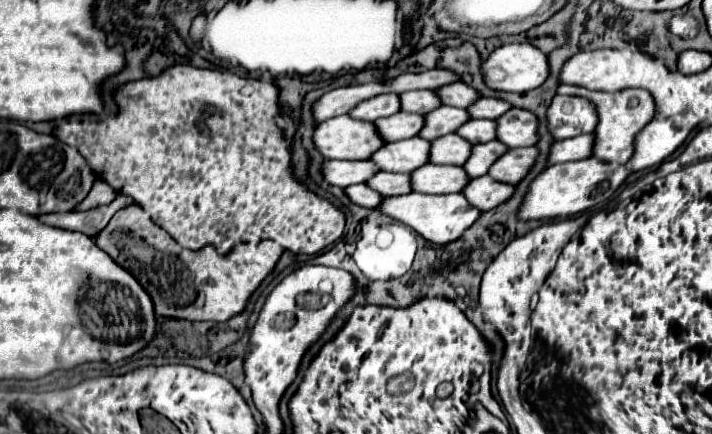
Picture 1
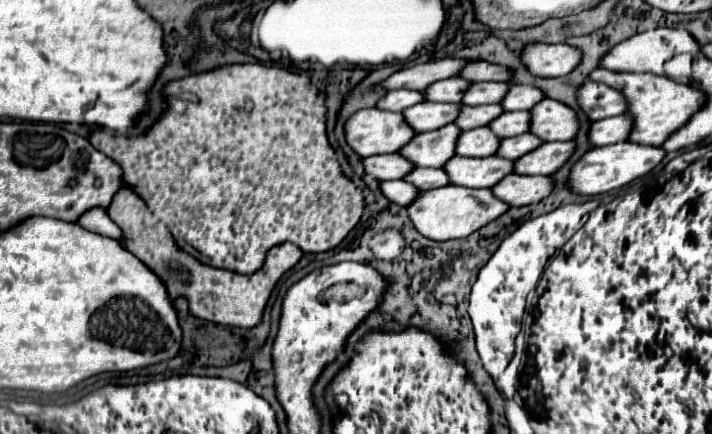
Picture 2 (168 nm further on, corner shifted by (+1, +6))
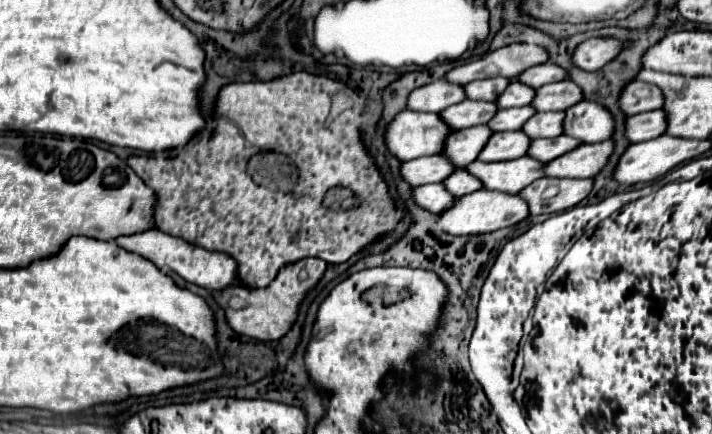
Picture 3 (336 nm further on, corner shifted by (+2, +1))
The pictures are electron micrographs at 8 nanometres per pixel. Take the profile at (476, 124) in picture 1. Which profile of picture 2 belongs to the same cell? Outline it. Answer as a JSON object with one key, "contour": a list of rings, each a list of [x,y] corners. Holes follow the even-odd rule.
{"contour":[[[512,111],[512,113],[502,113],[502,117],[496,117],[496,121],[490,121],[490,129],[494,129],[494,133],[498,133],[498,137],[504,139],[526,133],[528,123],[530,123],[528,111]]]}

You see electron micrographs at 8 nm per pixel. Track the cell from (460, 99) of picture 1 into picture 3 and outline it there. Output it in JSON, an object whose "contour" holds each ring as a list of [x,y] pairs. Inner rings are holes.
{"contour":[[[513,82],[513,86],[509,84],[509,88],[497,98],[499,108],[511,108],[511,106],[527,106],[533,102],[533,94],[537,90],[523,84],[523,82]]]}

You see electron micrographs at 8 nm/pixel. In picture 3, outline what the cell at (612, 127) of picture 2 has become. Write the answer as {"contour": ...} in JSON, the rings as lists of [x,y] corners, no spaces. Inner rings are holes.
{"contour":[[[665,110],[641,112],[627,120],[627,136],[631,142],[645,142],[665,134]]]}

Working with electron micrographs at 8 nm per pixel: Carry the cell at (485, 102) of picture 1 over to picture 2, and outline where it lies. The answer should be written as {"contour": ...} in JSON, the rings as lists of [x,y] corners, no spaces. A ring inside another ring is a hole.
{"contour":[[[512,85],[510,93],[506,93],[506,97],[500,101],[500,105],[506,111],[518,111],[518,109],[528,111],[542,99],[544,99],[544,93],[540,89],[536,89],[536,87]]]}

